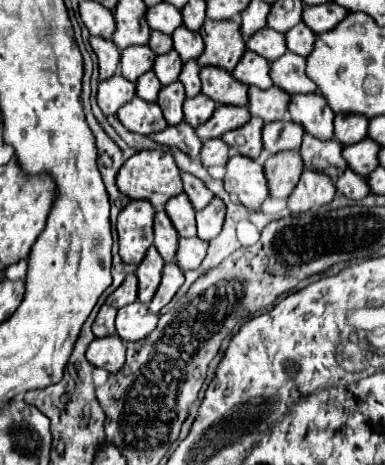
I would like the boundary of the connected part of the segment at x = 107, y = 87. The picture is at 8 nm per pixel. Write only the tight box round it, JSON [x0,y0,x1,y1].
[98,74,134,116]

